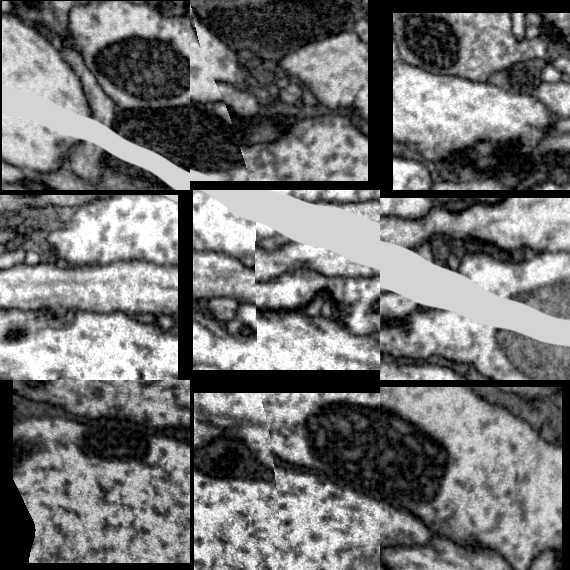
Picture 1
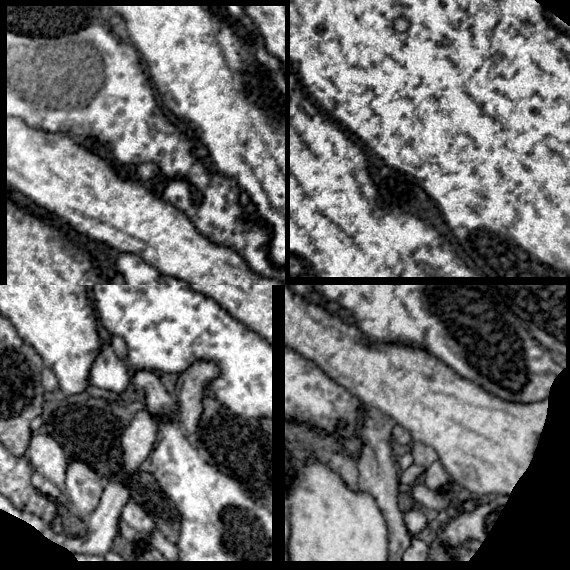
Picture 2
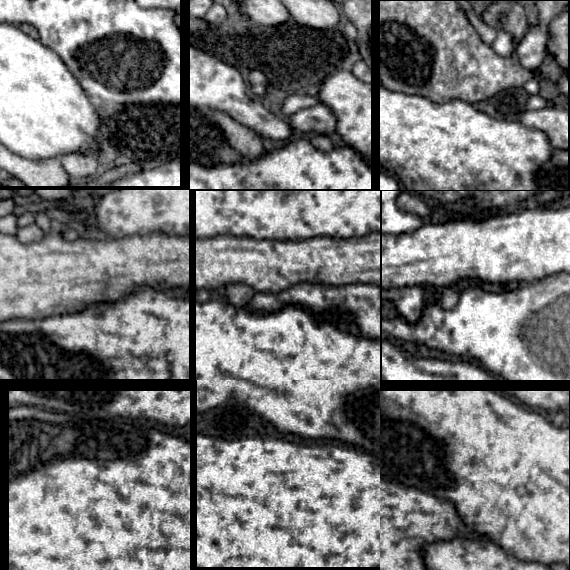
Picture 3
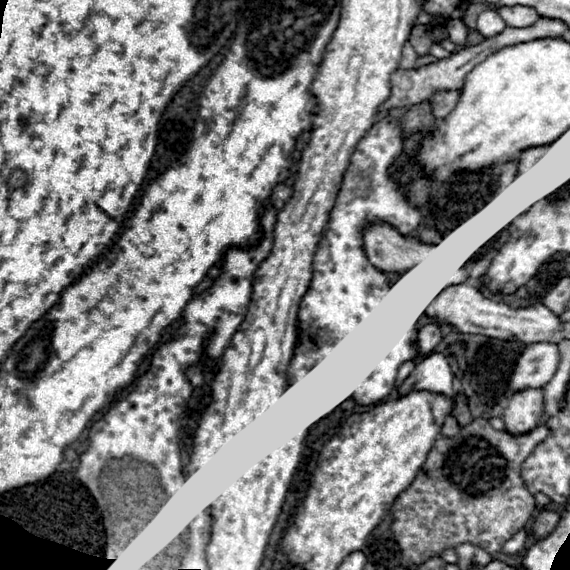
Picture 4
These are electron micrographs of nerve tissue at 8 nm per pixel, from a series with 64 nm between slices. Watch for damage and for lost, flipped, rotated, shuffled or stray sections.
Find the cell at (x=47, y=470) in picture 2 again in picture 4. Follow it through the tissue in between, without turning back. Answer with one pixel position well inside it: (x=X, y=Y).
(x=522, y=412)

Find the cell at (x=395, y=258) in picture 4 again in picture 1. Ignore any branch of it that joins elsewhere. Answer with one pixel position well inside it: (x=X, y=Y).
(x=241, y=101)

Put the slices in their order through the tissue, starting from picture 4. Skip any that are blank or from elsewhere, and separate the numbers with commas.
4, 2, 3, 1

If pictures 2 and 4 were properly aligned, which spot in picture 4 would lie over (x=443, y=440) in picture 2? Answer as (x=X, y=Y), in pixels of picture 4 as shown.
(x=405, y=19)

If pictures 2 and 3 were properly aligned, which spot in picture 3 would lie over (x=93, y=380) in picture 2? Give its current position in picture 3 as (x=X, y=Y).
(x=329, y=103)

